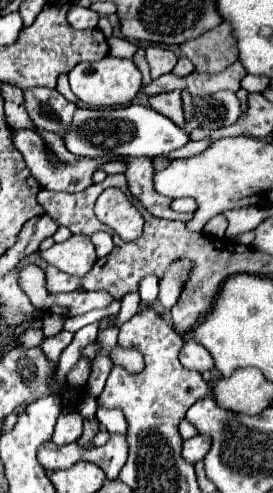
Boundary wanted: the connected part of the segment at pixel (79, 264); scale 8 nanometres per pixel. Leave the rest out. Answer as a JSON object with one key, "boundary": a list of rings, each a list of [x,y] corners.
{"boundary":[[[72,235],[64,243],[54,243],[50,249],[40,253],[50,265],[70,275],[86,275],[96,263],[96,253],[90,237]]]}

